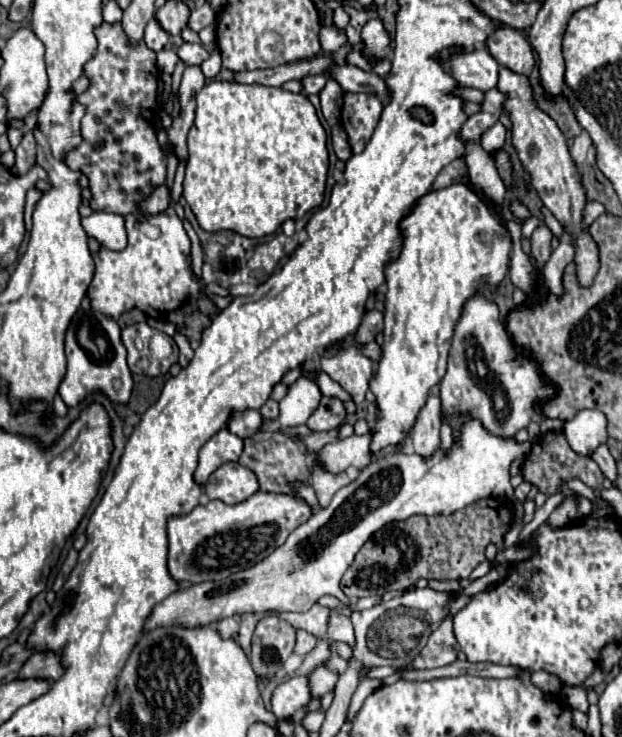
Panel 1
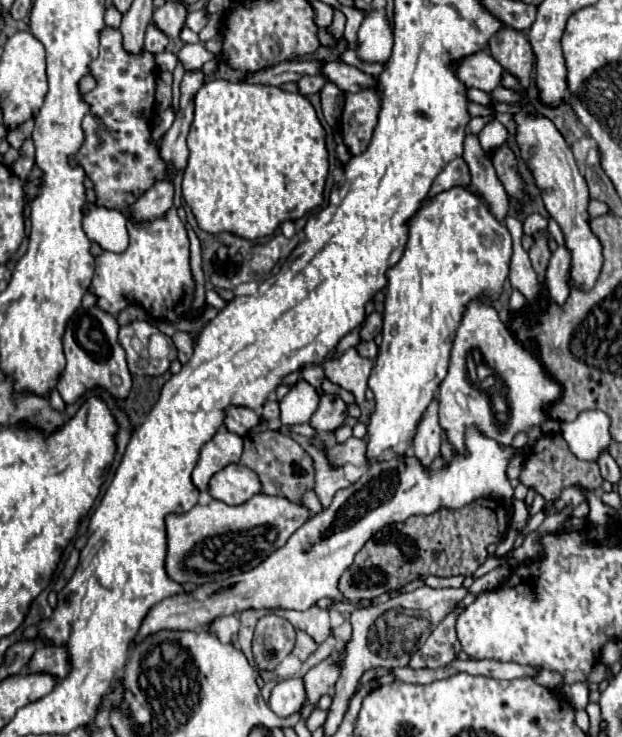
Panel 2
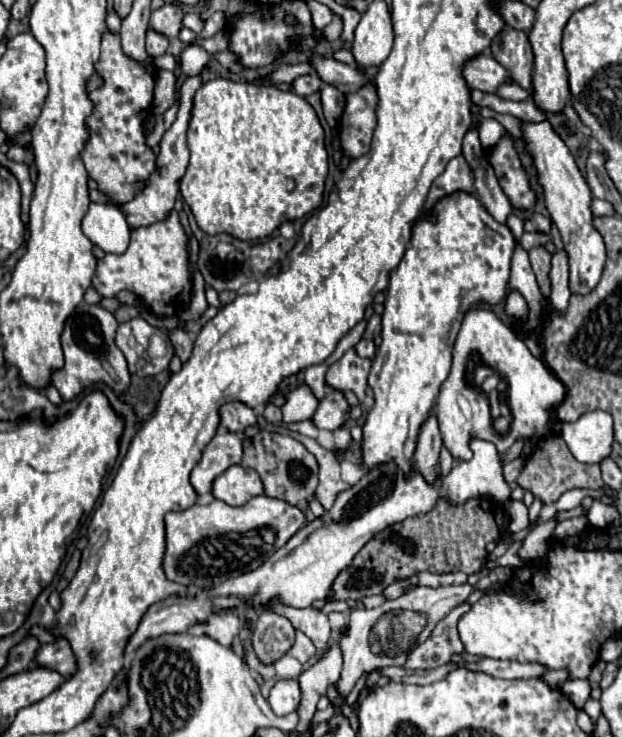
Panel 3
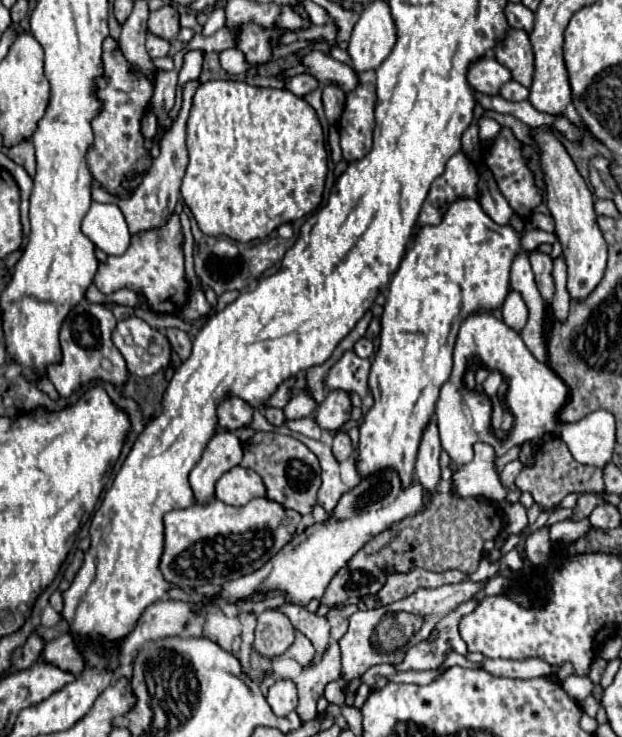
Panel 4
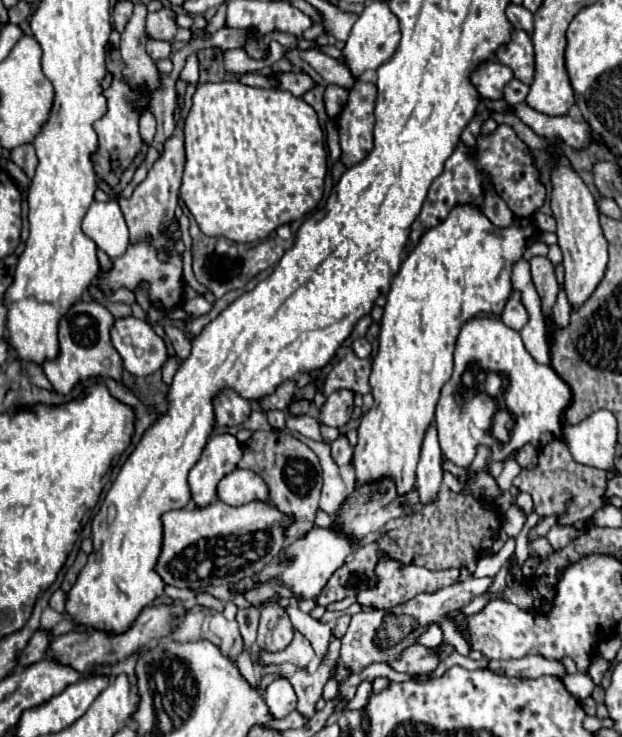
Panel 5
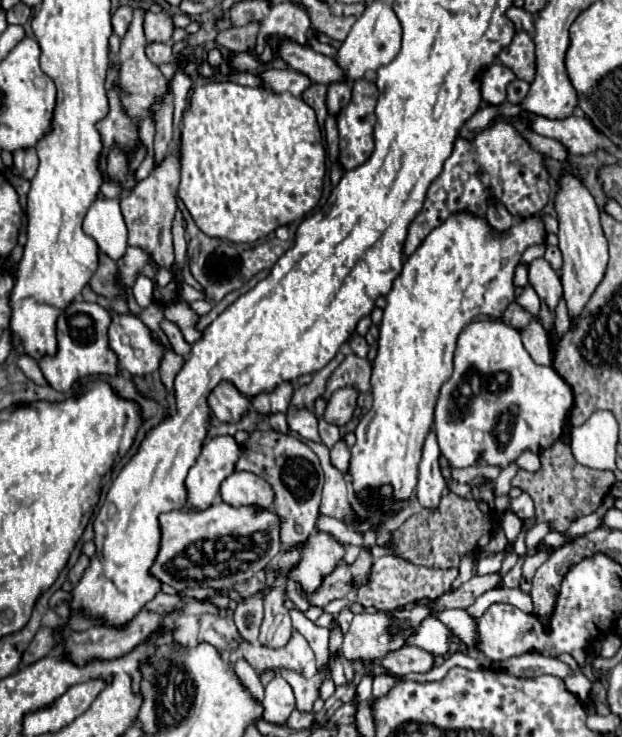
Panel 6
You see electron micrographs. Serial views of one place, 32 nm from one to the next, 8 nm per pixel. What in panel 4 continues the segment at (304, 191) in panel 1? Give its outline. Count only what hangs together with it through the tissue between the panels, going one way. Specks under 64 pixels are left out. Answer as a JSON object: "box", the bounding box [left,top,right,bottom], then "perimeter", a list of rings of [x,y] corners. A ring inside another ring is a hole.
{"box":[182,80,328,242],"perimeter":[[[210,80],[200,84],[194,94],[186,134],[190,162],[182,180],[182,198],[204,234],[224,234],[236,242],[262,240],[280,224],[310,214],[322,202],[328,172],[324,132],[314,108],[290,90],[260,88],[232,80]]]}

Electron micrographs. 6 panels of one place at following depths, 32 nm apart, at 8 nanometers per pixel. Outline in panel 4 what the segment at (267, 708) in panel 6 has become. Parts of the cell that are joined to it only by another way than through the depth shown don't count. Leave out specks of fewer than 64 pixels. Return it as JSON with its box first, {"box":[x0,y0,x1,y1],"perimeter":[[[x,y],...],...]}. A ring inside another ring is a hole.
{"box":[266,680,298,716],"perimeter":[[[276,680],[274,686],[270,686],[266,700],[276,716],[290,714],[292,710],[296,710],[298,704],[296,684],[292,680]]]}

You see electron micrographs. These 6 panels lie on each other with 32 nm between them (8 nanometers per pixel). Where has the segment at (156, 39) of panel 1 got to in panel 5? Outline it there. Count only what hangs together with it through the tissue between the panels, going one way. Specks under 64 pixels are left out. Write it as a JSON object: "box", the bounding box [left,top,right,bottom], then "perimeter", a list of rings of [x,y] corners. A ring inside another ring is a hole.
{"box":[146,38,170,60],"perimeter":[[[148,38],[148,40],[146,40],[146,50],[148,50],[148,56],[150,56],[152,60],[170,58],[170,42]]]}

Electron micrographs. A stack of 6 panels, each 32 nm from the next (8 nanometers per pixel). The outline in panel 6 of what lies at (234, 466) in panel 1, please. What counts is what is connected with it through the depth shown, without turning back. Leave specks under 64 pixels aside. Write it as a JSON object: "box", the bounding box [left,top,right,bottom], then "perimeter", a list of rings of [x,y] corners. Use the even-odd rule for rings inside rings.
{"box":[220,472,272,508],"perimeter":[[[232,472],[220,484],[220,496],[230,506],[248,506],[256,504],[260,508],[272,506],[272,488],[268,482],[252,472]]]}

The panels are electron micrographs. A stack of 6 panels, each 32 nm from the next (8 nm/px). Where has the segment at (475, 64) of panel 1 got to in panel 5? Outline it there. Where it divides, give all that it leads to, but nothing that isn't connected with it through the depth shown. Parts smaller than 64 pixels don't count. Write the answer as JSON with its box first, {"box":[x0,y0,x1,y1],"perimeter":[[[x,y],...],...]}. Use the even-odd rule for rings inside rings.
{"box":[470,58,512,100],"perimeter":[[[494,58],[478,64],[470,76],[470,82],[476,86],[480,96],[498,100],[502,98],[504,86],[512,80],[512,70],[504,64],[498,64]]]}

